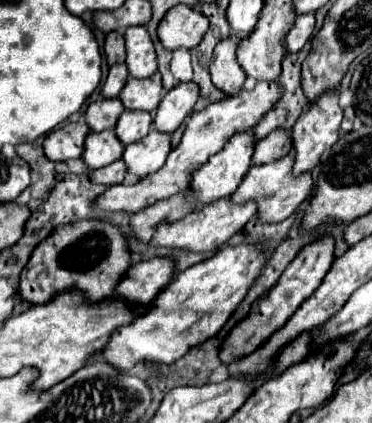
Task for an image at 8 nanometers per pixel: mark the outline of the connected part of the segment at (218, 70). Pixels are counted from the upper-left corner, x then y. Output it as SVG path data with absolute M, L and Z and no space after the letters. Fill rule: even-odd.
M231 35L217 43L213 61L211 61L211 79L213 83L231 95L237 95L243 89L243 83L247 79L243 67L237 61L237 47L241 43L241 35Z

